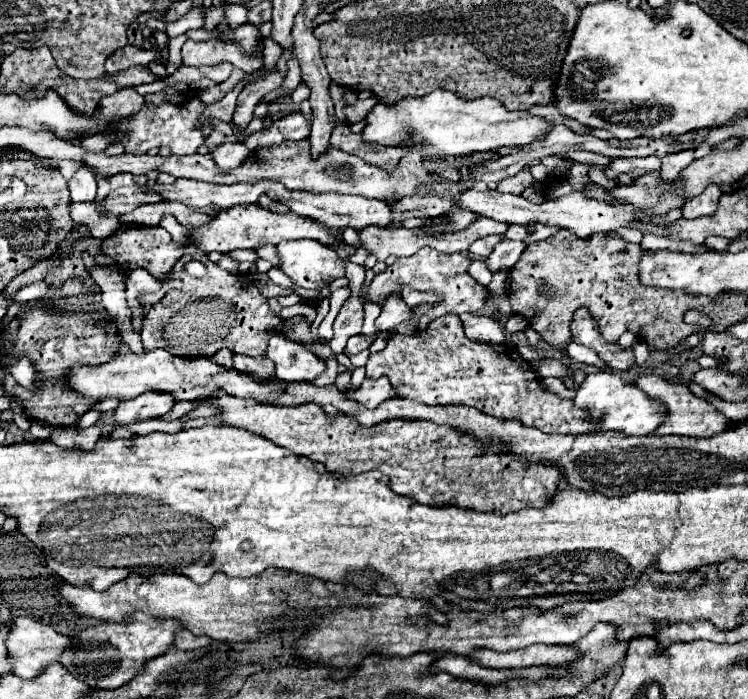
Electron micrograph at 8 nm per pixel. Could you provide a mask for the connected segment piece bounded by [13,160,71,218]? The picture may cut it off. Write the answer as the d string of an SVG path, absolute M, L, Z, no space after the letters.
M15 162L15 176L25 180L27 184L27 194L25 194L25 204L21 208L65 208L65 214L69 218L69 190L67 190L67 180L59 174L59 170L47 170L39 164L33 162Z

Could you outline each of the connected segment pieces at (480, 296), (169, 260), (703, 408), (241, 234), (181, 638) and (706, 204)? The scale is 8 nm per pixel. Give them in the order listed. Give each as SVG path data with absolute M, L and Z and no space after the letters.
M421 248L417 254L413 254L409 258L397 258L385 272L381 272L373 278L371 288L369 288L369 302L375 302L381 306L389 294L401 294L401 284L409 284L411 288L433 290L433 292L441 292L441 296L443 296L443 302L437 304L437 308L411 310L409 322L419 322L421 316L429 316L431 320L435 320L445 314L477 312L485 306L489 290L485 286L481 286L473 276L469 276L469 272L467 272L469 264L471 264L471 260L465 254L459 254L459 252L443 254L433 248Z
M123 224L109 238L101 242L101 252L111 256L115 264L127 264L129 270L145 268L155 280L163 280L175 266L175 262L185 256L185 244L175 244L171 234L161 226L143 226L143 224Z
M641 376L637 380L637 386L641 390L645 390L649 396L659 398L667 408L669 408L669 416L667 422L657 428L655 434L679 434L679 436L697 436L697 438L709 438L715 436L719 432L725 432L731 428L731 422L725 414L721 414L715 406L711 406L705 398L695 396L685 384L667 384L661 376Z
M239 204L239 206L233 206L233 208L221 210L205 226L187 228L187 244L197 246L203 254L209 254L213 250L217 250L221 254L229 254L229 252L239 250L239 248L255 250L263 244L277 246L281 240L297 240L297 238L311 238L311 240L317 240L325 246L337 248L337 244L341 240L341 234L327 228L325 224L319 224L317 220L313 220L309 216L299 216L295 212L275 214L275 212L269 212L269 210L261 208L259 204Z
M179 630L175 634L175 640L173 640L173 646L179 650L195 650L195 648L205 648L209 644L211 644L211 638L195 636L189 630Z
M711 184L709 188L705 188L705 192L697 198L693 198L691 202L685 204L683 208L683 218L691 220L691 218L701 218L701 216L710 216L715 212L719 199L722 196L720 187L717 184Z

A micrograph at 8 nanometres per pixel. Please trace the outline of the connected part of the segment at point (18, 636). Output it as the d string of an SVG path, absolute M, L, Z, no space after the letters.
M23 616L13 620L13 628L7 634L5 644L7 654L15 660L11 672L21 678L33 678L41 674L47 662L55 662L57 656L61 656L69 638L57 634L47 624Z

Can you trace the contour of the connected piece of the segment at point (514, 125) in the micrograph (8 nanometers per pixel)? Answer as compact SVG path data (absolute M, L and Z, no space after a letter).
M433 90L431 94L423 96L423 98L405 98L401 102L397 102L395 106L385 106L385 104L377 104L369 116L367 116L367 128L361 132L365 136L365 140L371 140L375 144L385 144L385 146L397 146L397 144L427 144L433 146L441 152L445 152L447 156L469 156L473 152L497 152L503 146L527 146L531 142L537 140L545 140L547 132L553 128L555 124L551 120L533 116L525 110L519 112L509 112L499 100L491 98L491 96L481 96L481 98L461 98L453 92L447 90Z

